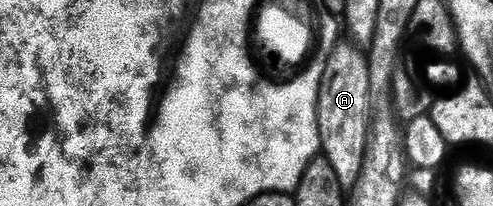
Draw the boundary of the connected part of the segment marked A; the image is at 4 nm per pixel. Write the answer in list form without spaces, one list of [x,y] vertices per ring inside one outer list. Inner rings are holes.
[[[352,43],[328,51],[318,96],[318,134],[322,153],[345,188],[356,184],[369,143],[370,95],[366,55]]]

